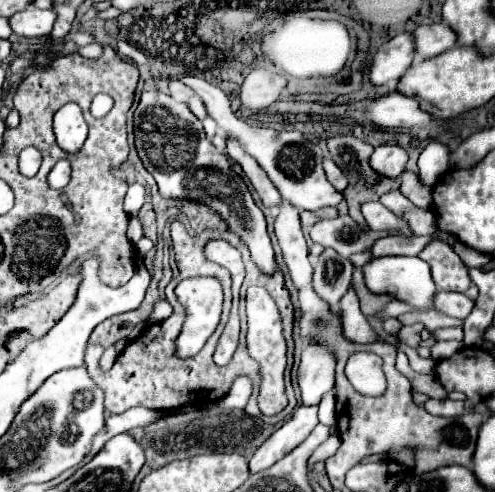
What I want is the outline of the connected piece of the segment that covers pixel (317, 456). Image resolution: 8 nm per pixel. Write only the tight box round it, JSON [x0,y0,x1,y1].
[309,436,341,468]

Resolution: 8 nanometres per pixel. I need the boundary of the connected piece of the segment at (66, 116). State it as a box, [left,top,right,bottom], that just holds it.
[53,102,87,152]

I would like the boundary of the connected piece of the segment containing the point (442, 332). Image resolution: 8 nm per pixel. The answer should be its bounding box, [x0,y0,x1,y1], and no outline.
[431,326,463,340]

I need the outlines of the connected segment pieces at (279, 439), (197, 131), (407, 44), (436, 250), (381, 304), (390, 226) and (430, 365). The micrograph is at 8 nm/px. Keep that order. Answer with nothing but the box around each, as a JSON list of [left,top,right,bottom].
[[249,406,319,474],[133,90,275,274],[367,32,415,84],[419,238,471,292],[353,270,393,318],[363,202,413,236],[397,343,436,374]]

